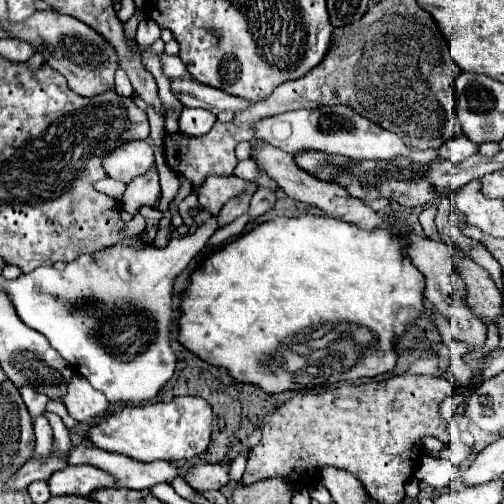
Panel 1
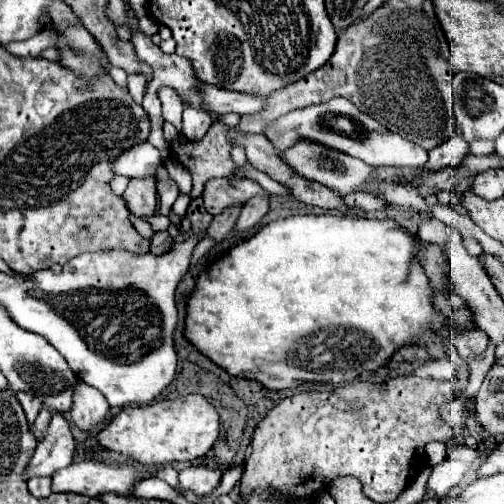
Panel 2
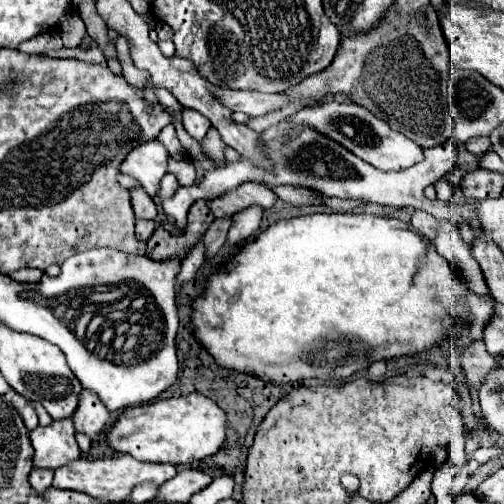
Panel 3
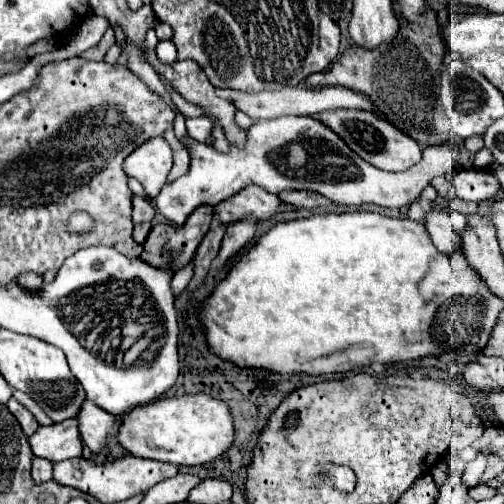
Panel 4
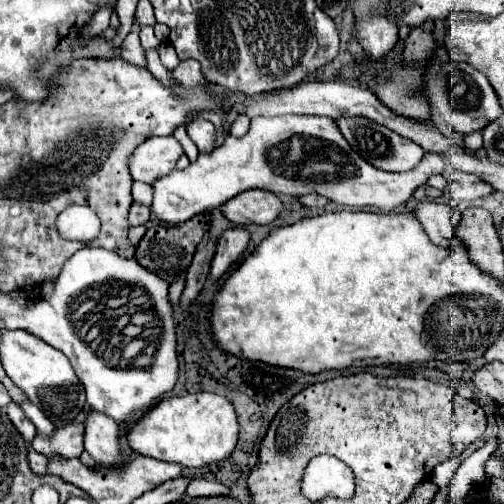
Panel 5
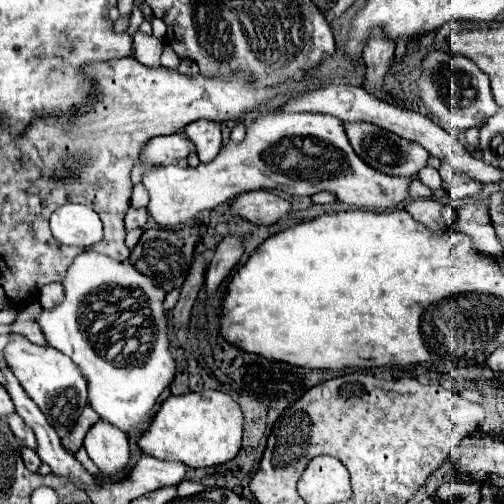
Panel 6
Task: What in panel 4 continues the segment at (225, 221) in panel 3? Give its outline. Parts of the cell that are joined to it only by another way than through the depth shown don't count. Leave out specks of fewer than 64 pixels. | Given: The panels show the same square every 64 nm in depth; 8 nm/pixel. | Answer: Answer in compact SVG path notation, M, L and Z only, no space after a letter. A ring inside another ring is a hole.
M214 224L208 230L208 234L204 236L204 240L202 240L202 244L196 250L196 256L194 256L194 264L196 264L194 266L194 278L188 284L188 290L196 290L202 284L202 280L204 280L204 276L206 276L212 260L216 258L218 250L220 250L224 232L226 232L226 224Z

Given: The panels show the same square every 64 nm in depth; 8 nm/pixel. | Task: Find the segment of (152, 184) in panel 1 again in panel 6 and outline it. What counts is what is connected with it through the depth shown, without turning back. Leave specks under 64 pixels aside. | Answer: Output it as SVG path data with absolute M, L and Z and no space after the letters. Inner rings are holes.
M130 208L126 212L126 230L144 228L146 220L148 220L148 210L146 208Z

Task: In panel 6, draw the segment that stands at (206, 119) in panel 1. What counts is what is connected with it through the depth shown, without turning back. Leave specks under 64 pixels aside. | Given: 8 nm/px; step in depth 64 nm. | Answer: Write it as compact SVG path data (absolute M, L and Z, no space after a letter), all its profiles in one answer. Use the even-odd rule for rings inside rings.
M196 120L184 128L184 134L196 144L196 152L200 162L212 160L222 144L220 126L212 120Z

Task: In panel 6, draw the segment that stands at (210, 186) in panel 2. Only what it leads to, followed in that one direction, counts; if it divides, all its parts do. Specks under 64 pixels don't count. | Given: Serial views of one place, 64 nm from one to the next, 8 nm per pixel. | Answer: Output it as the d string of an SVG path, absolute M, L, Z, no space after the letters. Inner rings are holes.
M254 190L240 194L230 204L230 212L252 224L274 224L290 212L290 202L268 190Z

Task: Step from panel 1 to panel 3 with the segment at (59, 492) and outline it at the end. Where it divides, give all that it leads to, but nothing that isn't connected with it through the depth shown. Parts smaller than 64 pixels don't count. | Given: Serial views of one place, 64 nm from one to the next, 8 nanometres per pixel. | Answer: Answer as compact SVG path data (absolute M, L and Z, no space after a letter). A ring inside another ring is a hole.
M122 454L118 458L106 458L106 460L86 460L86 458L78 458L72 460L72 464L64 464L64 468L58 468L54 472L54 488L60 490L78 490L84 494L90 494L94 498L100 498L104 502L120 502L126 500L132 492L134 486L138 486L140 482L156 482L156 484L164 484L170 478L174 478L177 474L176 466L172 464L146 464L146 462L138 462L136 458Z

